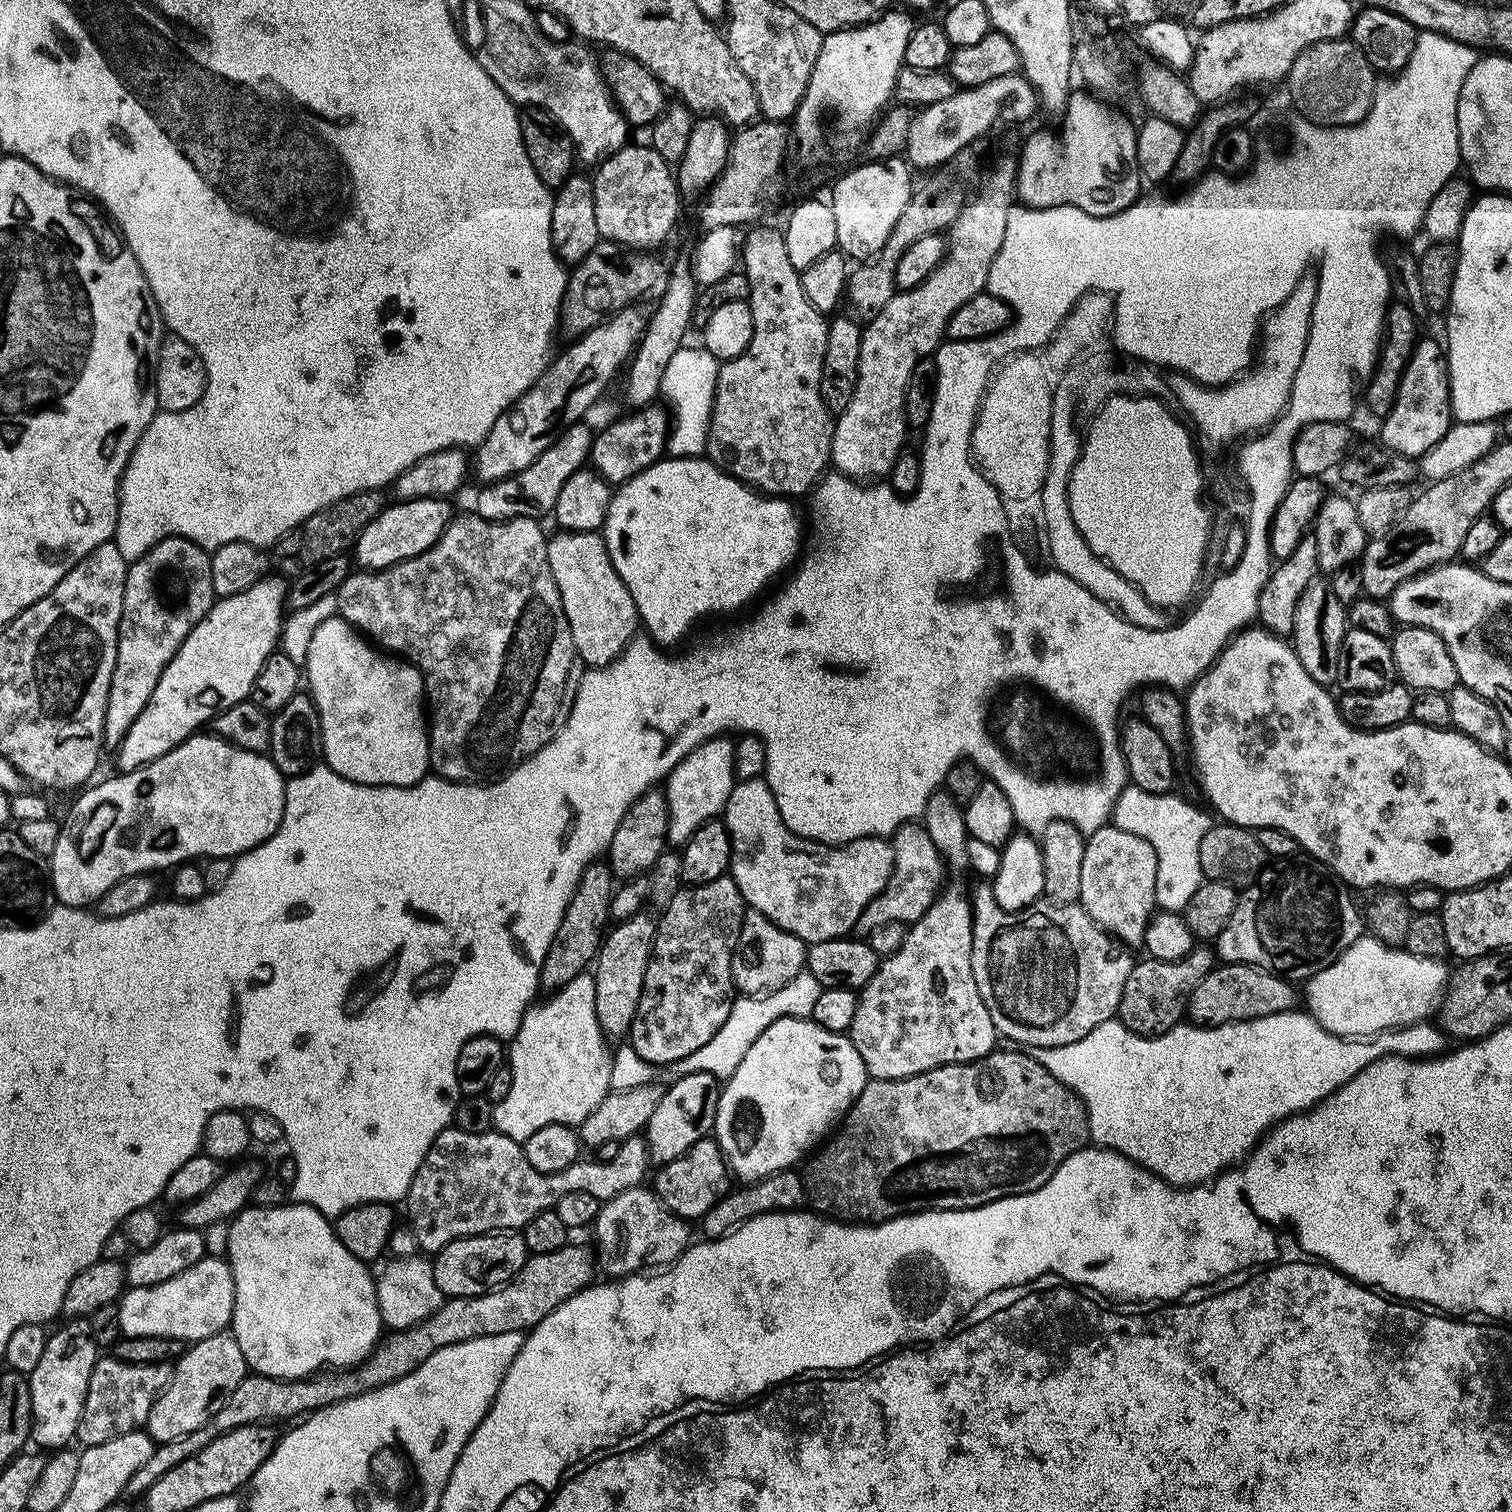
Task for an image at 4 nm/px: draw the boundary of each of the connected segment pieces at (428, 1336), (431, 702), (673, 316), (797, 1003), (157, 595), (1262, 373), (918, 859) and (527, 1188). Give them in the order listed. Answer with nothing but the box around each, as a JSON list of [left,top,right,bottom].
[[124,1242,597,1497],[334,514,582,784],[622,256,698,410],[674,970,821,1078],[105,536,214,749],[1169,274,1318,444],[856,822,946,933],[406,1126,650,1254]]

